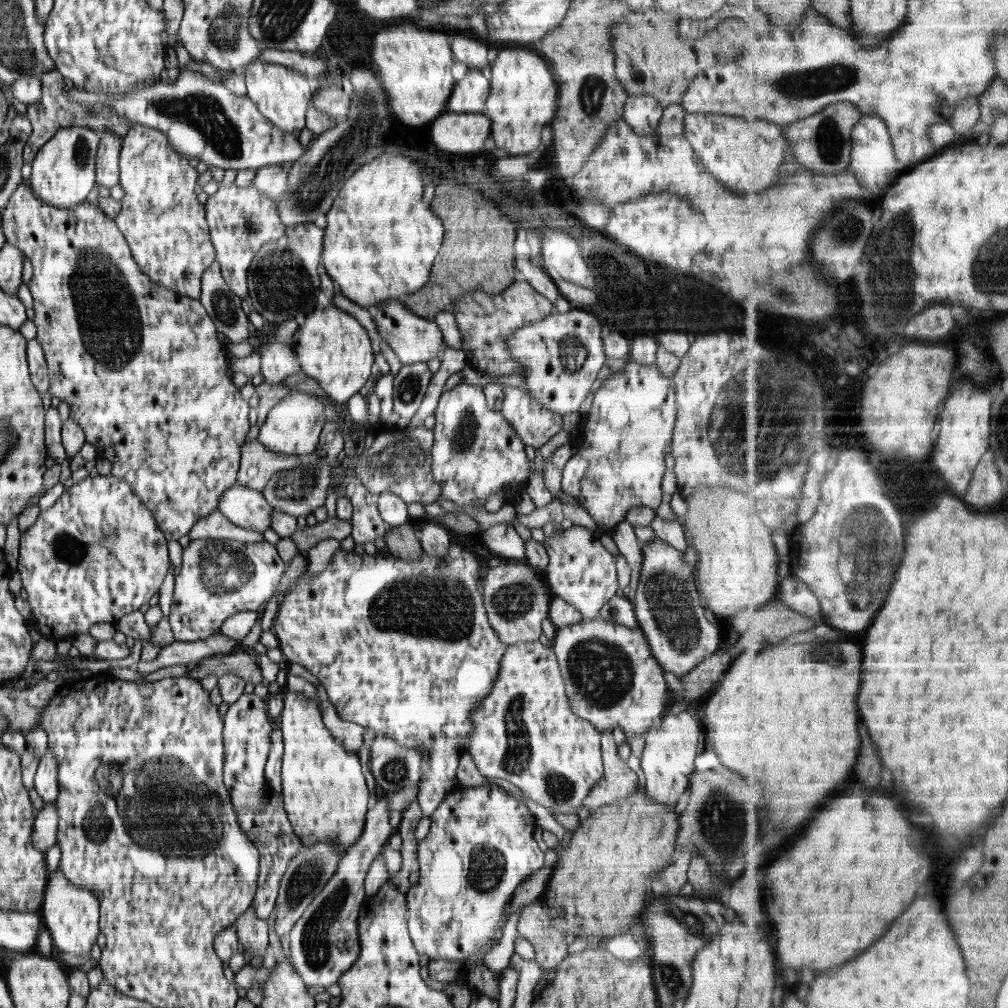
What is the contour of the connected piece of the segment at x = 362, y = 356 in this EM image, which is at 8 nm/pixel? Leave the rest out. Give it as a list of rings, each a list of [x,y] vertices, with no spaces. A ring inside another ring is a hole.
[[[328,306],[323,310],[317,309],[306,314],[304,326],[299,326],[294,341],[291,343],[300,361],[301,370],[314,379],[320,388],[326,392],[333,403],[344,404],[348,399],[360,392],[372,374],[371,368],[375,363],[374,352],[367,330],[352,316],[336,306]]]

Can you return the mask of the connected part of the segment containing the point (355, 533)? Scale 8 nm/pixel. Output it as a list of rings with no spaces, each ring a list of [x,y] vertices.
[[[352,474],[352,479],[346,486],[346,496],[351,500],[352,525],[351,537],[358,544],[372,547],[374,540],[380,538],[390,526],[382,520],[377,507],[377,497],[373,496],[362,485],[356,474]]]

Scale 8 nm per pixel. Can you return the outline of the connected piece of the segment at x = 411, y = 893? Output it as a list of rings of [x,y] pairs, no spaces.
[[[489,783],[489,785],[478,785],[477,787],[461,787],[453,789],[448,795],[444,797],[444,800],[438,805],[438,808],[431,814],[432,824],[430,825],[430,832],[424,840],[418,842],[418,862],[419,862],[419,880],[417,886],[411,886],[406,893],[407,900],[407,925],[410,938],[413,945],[417,950],[417,953],[422,956],[428,956],[429,960],[460,960],[463,965],[463,970],[466,973],[462,973],[460,976],[463,980],[466,980],[466,984],[469,985],[469,973],[465,971],[468,967],[474,967],[476,965],[484,965],[484,956],[495,944],[500,942],[502,938],[502,929],[507,923],[507,919],[504,915],[504,908],[515,895],[518,886],[526,880],[526,877],[534,874],[540,868],[544,868],[545,855],[540,850],[538,842],[534,840],[533,833],[537,825],[535,824],[535,818],[530,813],[526,804],[512,796],[508,790],[496,785],[495,783]]]

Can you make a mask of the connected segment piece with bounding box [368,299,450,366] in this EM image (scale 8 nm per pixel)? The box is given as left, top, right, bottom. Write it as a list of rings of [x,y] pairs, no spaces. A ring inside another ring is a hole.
[[[388,299],[368,308],[372,320],[377,326],[378,334],[386,341],[386,345],[396,353],[401,364],[410,365],[413,363],[426,363],[434,358],[440,361],[444,358],[444,352],[450,349],[444,343],[444,334],[434,321],[427,321],[421,316],[415,315],[405,303],[399,299]]]

